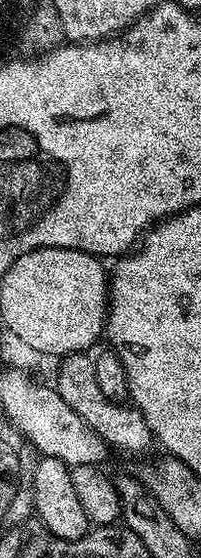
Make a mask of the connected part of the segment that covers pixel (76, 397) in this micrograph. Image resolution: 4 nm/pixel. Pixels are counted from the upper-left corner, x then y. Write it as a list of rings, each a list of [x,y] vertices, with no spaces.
[[[89,354],[64,355],[57,360],[58,376],[52,380],[53,386],[68,401],[72,413],[88,425],[111,448],[119,447],[122,451],[130,451],[135,447],[138,451],[146,451],[150,446],[155,446],[156,440],[148,429],[144,417],[138,413],[138,408],[126,403],[113,403],[104,397],[99,382],[96,381],[94,360]]]

